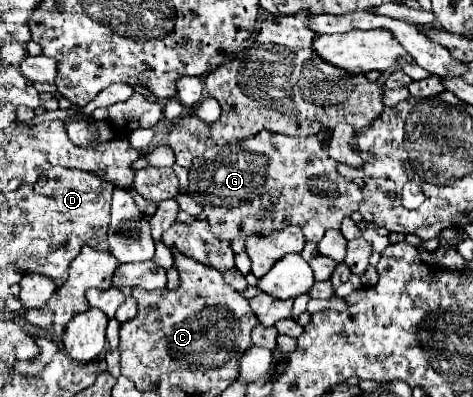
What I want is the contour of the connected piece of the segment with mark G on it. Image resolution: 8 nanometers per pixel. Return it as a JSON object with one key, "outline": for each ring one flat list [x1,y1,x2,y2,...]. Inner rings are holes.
{"outline":[[260,131,242,141,234,141,226,151,216,151,210,147,192,161,192,167,188,171,188,193,196,203,200,203,212,231,218,237,224,237,224,241,232,241,236,237,244,239,254,233,266,235,286,225,298,225,302,227,308,241,318,243,328,229,340,229,342,219,358,211,358,205,362,201,360,187,336,171,338,163,328,155,322,143,324,133,310,137,290,137,272,131]]}

